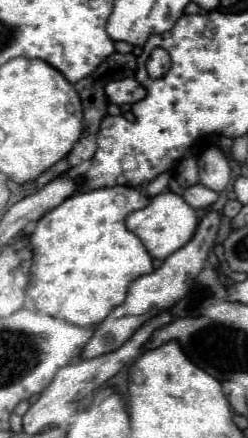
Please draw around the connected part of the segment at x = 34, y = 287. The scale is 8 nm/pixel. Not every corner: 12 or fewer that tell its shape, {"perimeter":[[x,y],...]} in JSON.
{"perimeter":[[137,188],[77,192],[29,236],[27,296],[95,326],[153,272]]}

